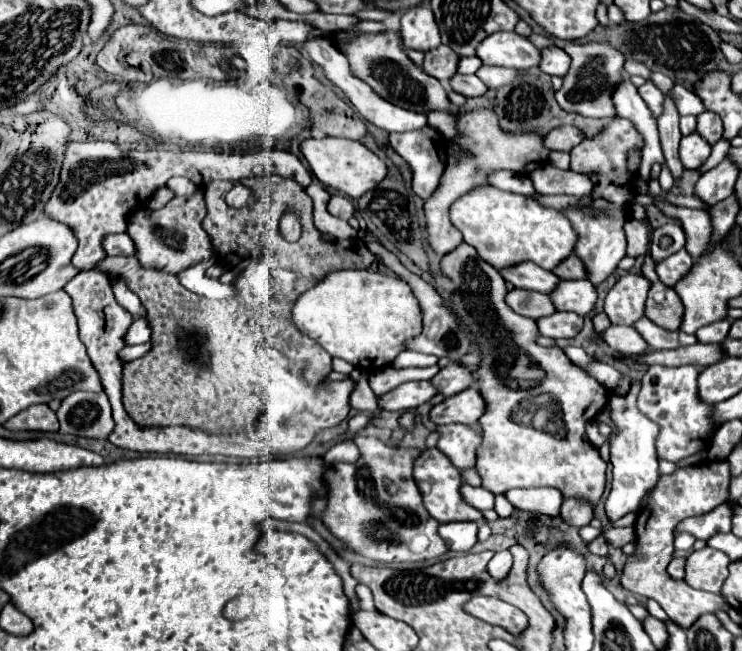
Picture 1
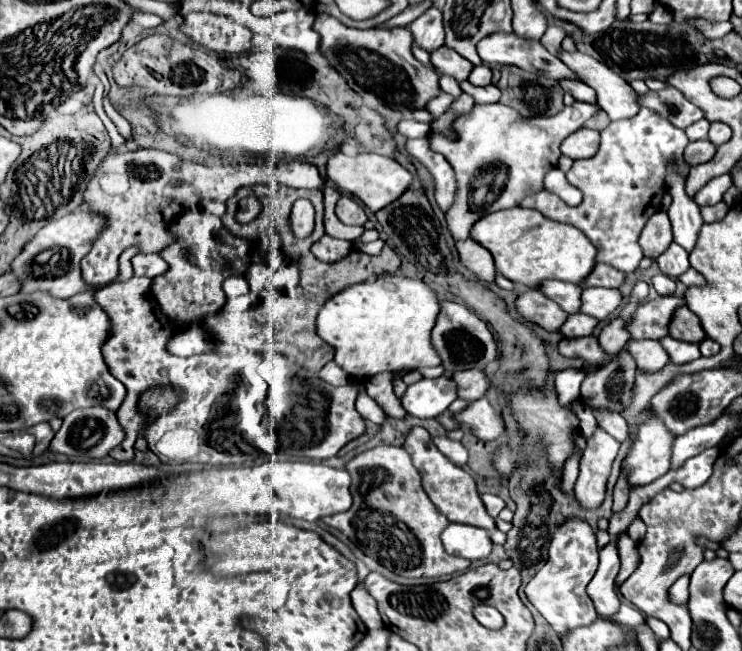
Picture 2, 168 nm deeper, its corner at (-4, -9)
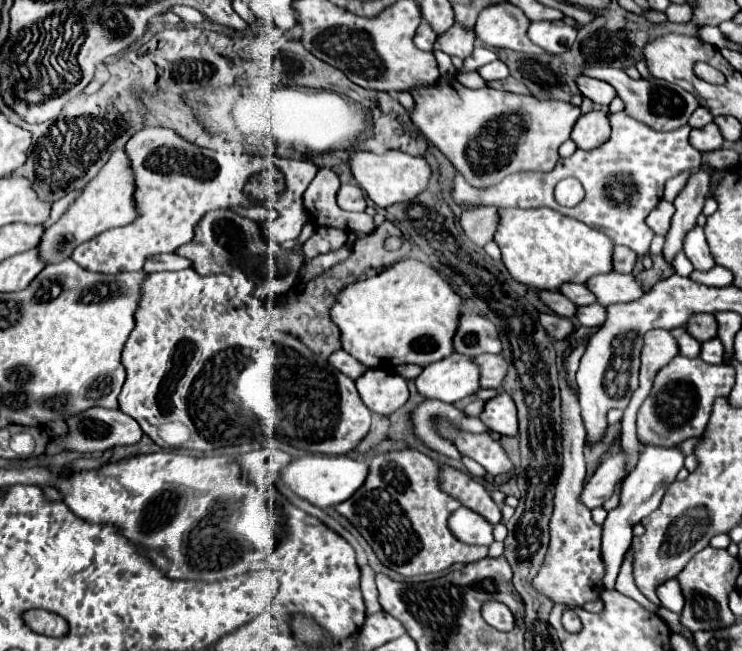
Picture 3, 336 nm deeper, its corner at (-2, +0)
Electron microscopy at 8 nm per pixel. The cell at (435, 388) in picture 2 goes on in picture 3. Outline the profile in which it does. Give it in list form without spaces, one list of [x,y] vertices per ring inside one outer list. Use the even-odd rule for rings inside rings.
[[[455,352],[447,360],[439,360],[423,368],[415,382],[423,398],[457,402],[479,390],[479,368],[473,358],[457,356]]]

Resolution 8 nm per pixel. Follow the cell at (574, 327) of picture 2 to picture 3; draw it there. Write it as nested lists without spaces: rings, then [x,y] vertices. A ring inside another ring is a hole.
[[[591,304],[591,306],[579,308],[579,312],[577,312],[575,318],[577,318],[577,322],[579,322],[581,326],[599,328],[599,326],[605,324],[605,320],[607,320],[607,310],[605,310],[605,306],[601,306],[601,304]]]

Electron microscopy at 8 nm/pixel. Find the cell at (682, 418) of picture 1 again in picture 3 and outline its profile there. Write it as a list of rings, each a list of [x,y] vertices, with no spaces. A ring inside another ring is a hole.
[[[619,452],[617,456],[605,460],[597,468],[597,472],[591,476],[591,480],[583,486],[581,502],[593,510],[595,506],[603,506],[603,502],[613,494],[617,482],[625,476],[625,452]]]

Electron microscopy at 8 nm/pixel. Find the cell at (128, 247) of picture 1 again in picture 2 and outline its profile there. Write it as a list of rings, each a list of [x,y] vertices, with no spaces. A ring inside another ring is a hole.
[[[137,253],[131,259],[131,265],[135,269],[135,275],[141,277],[157,277],[167,271],[167,263],[157,253]]]

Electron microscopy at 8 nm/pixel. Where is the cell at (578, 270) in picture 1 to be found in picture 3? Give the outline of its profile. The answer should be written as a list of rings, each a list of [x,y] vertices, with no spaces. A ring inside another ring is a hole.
[[[615,246],[615,254],[613,254],[613,266],[617,272],[629,274],[633,270],[637,262],[637,256],[633,254],[633,250],[625,248],[625,246]]]

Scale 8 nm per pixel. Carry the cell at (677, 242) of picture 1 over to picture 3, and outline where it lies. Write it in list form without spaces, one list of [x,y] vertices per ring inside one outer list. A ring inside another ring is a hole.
[[[679,252],[679,254],[675,256],[675,260],[673,260],[673,270],[675,270],[679,276],[689,276],[695,268],[693,268],[693,264],[689,262],[689,258],[685,256],[685,252]]]

